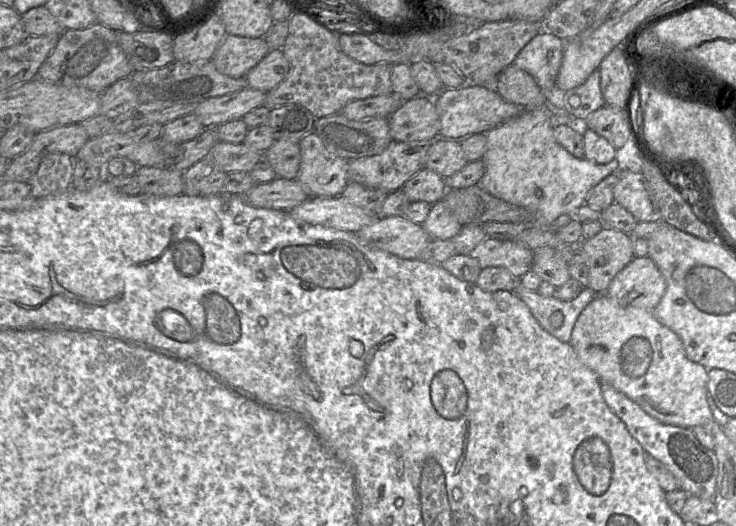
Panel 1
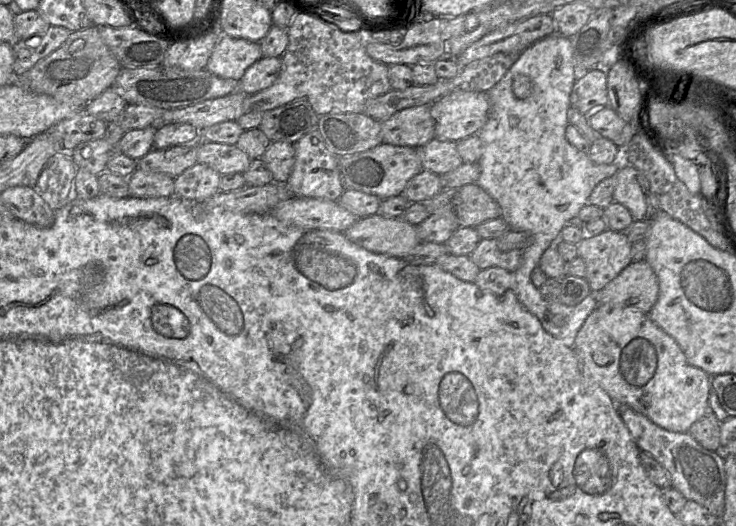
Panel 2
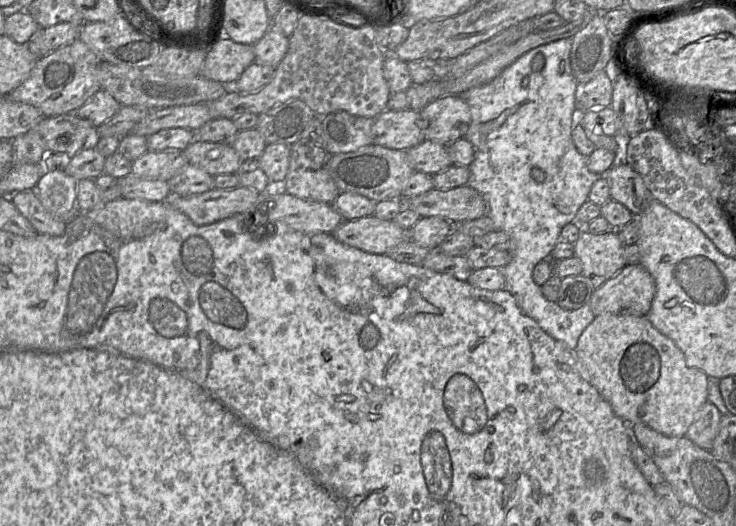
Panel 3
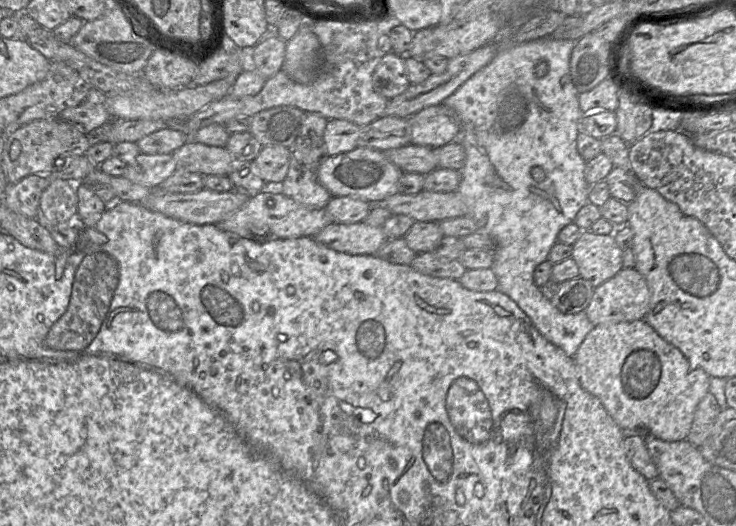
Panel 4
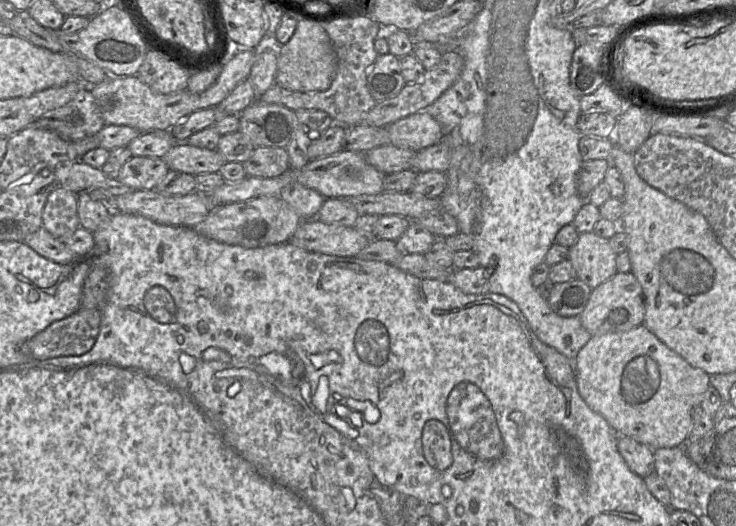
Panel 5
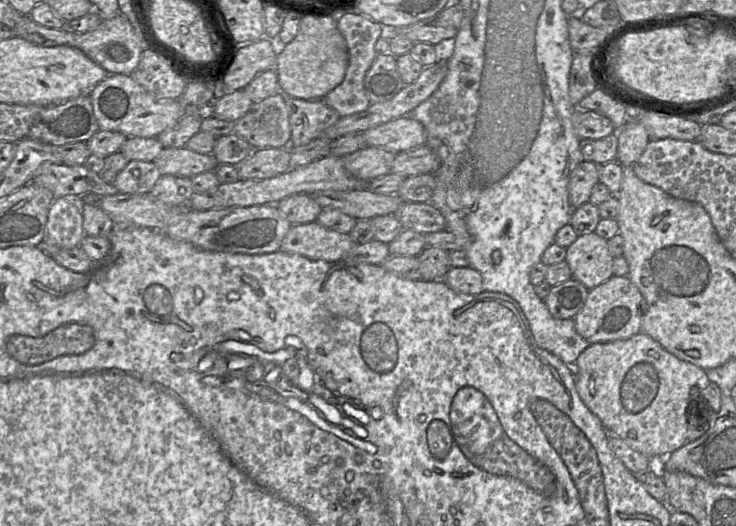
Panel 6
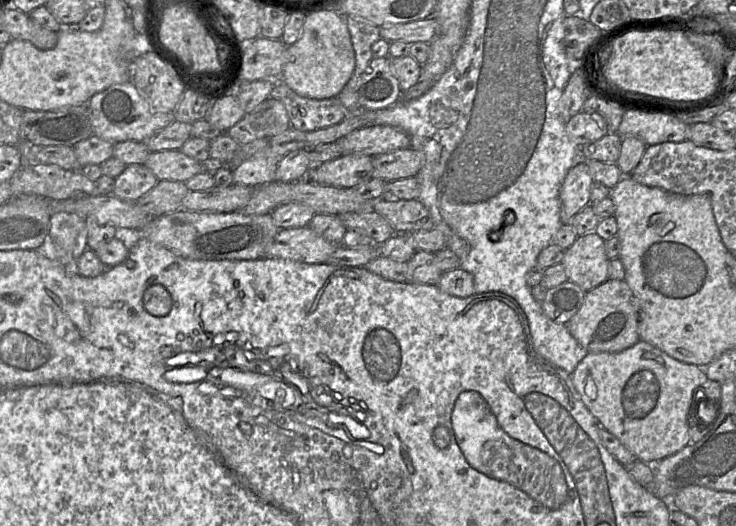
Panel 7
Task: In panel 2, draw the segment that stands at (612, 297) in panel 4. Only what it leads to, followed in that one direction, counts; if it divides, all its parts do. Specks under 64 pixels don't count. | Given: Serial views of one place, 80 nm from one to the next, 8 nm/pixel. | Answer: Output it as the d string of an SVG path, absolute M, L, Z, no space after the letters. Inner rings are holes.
M632 261L603 289L594 293L598 304L649 313L658 299L659 283L647 261Z

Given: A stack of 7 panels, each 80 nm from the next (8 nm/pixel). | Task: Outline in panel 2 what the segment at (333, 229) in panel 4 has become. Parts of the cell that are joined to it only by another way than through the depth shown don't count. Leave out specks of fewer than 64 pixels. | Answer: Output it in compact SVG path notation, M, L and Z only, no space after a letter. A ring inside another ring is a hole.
M374 214L359 218L345 236L368 251L404 259L420 243L416 226L402 217Z

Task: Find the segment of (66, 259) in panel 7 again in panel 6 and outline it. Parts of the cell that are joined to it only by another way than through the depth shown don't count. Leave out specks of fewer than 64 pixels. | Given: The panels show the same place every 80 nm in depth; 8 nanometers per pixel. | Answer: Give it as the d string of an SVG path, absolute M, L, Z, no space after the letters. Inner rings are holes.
M80 196L56 198L49 210L45 242L62 248L79 247L85 236Z

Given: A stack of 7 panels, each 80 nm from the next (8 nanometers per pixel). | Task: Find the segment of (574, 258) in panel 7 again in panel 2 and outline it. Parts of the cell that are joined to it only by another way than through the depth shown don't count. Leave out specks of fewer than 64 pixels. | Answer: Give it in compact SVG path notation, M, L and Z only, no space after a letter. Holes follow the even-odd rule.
M606 229L578 243L578 256L586 266L591 291L600 291L631 262L631 245L624 232Z

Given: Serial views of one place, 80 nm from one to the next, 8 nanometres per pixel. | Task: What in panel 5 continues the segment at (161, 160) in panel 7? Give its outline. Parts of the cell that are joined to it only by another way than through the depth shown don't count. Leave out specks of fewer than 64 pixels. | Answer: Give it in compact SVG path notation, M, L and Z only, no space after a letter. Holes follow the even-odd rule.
M187 141L176 143L163 157L169 170L197 176L205 173L217 173L226 163L217 150L209 150L190 145Z

